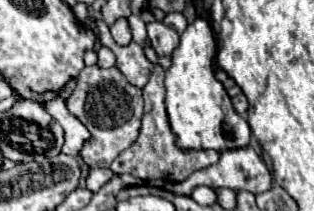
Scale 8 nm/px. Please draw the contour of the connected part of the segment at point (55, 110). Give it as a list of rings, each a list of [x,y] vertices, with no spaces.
[[[56,97],[52,99],[50,103],[46,103],[48,107],[48,113],[62,125],[64,129],[64,147],[62,151],[66,155],[80,155],[82,147],[86,141],[90,141],[90,131],[78,121],[78,117],[74,117],[68,109],[66,109],[66,103],[62,97]]]

